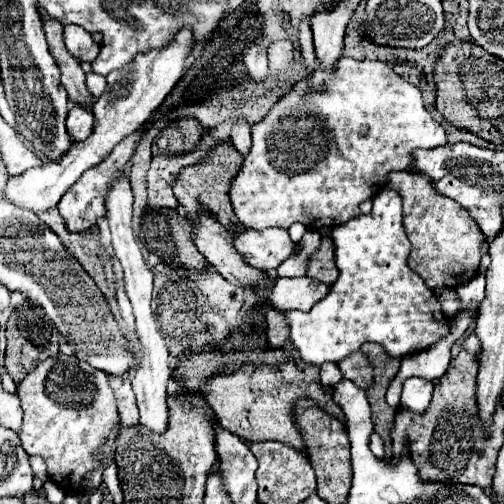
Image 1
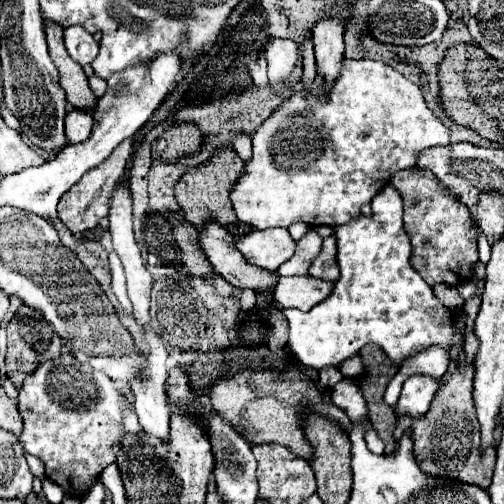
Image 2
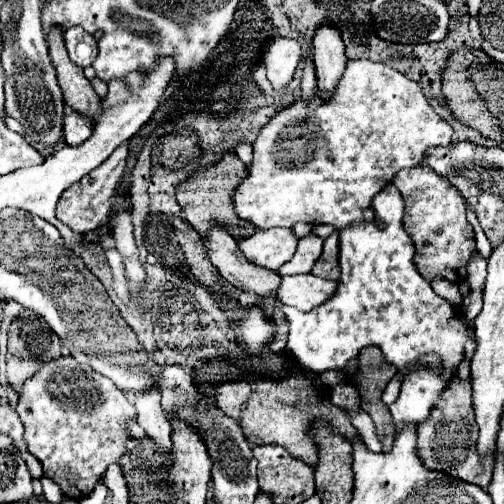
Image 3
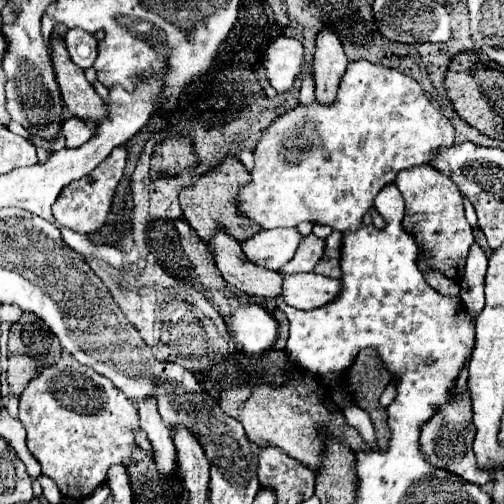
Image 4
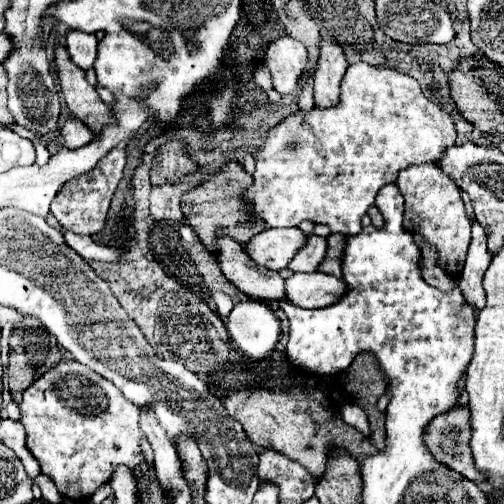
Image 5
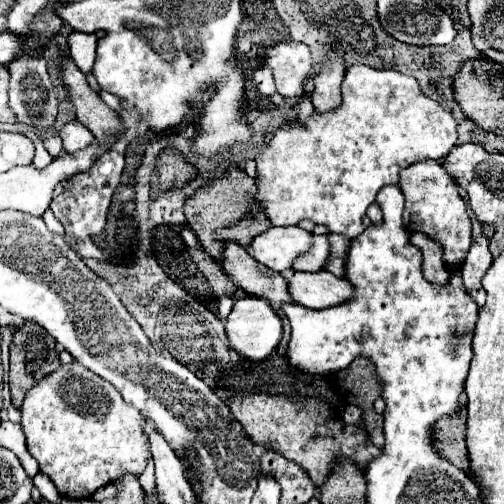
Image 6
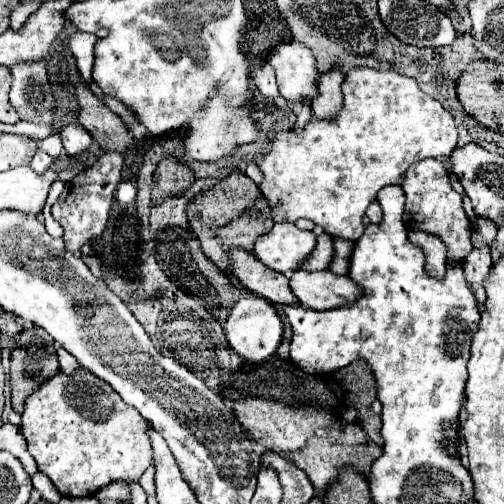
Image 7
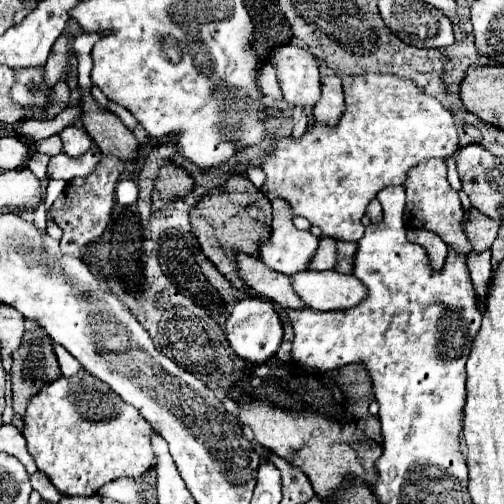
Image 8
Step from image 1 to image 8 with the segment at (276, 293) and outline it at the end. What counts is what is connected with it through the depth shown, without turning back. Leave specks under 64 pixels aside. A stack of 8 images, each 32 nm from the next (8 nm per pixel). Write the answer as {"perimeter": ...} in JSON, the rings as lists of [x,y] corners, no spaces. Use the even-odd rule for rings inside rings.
{"perimeter":[[[336,270],[300,272],[292,280],[294,290],[300,294],[304,304],[322,312],[354,308],[368,294],[368,288],[356,276]]]}

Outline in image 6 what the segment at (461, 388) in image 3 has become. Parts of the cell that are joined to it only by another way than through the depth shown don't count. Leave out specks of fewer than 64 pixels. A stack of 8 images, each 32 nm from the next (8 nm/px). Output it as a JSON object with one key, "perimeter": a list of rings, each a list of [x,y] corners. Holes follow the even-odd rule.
{"perimeter":[[[458,412],[450,420],[444,418],[436,424],[438,438],[436,438],[436,448],[438,452],[448,458],[454,466],[466,470],[470,476],[470,464],[468,464],[468,452],[466,452],[466,442],[464,442],[464,430],[466,430],[466,416]]]}

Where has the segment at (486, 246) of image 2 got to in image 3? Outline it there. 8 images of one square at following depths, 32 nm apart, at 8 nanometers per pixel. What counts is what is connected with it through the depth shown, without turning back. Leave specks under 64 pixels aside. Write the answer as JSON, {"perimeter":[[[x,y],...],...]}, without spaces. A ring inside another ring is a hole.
{"perimeter":[[[466,203],[467,208],[467,220],[472,225],[474,232],[475,232],[475,241],[476,241],[476,248],[480,254],[482,254],[483,258],[488,258],[491,255],[492,247],[490,245],[490,242],[488,241],[486,235],[484,234],[477,217],[472,210],[472,207]]]}

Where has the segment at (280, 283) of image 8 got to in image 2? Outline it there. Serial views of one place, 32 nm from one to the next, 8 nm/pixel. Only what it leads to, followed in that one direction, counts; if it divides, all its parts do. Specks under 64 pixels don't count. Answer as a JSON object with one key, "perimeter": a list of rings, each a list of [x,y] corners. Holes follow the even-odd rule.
{"perimeter":[[[210,222],[200,232],[198,242],[200,242],[204,254],[208,256],[210,264],[214,266],[216,274],[220,274],[232,286],[236,286],[240,290],[250,288],[260,294],[272,292],[272,288],[276,288],[278,276],[268,270],[248,264],[244,260],[244,256],[240,256],[232,234],[226,228],[222,228],[220,224]]]}

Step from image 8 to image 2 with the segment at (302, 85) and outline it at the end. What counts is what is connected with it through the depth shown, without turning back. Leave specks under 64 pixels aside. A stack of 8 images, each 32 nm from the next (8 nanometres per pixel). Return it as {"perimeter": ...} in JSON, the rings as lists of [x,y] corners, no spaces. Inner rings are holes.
{"perimeter":[[[276,38],[266,48],[266,62],[268,62],[268,80],[278,86],[286,82],[292,74],[296,62],[300,60],[300,46],[294,40]]]}

